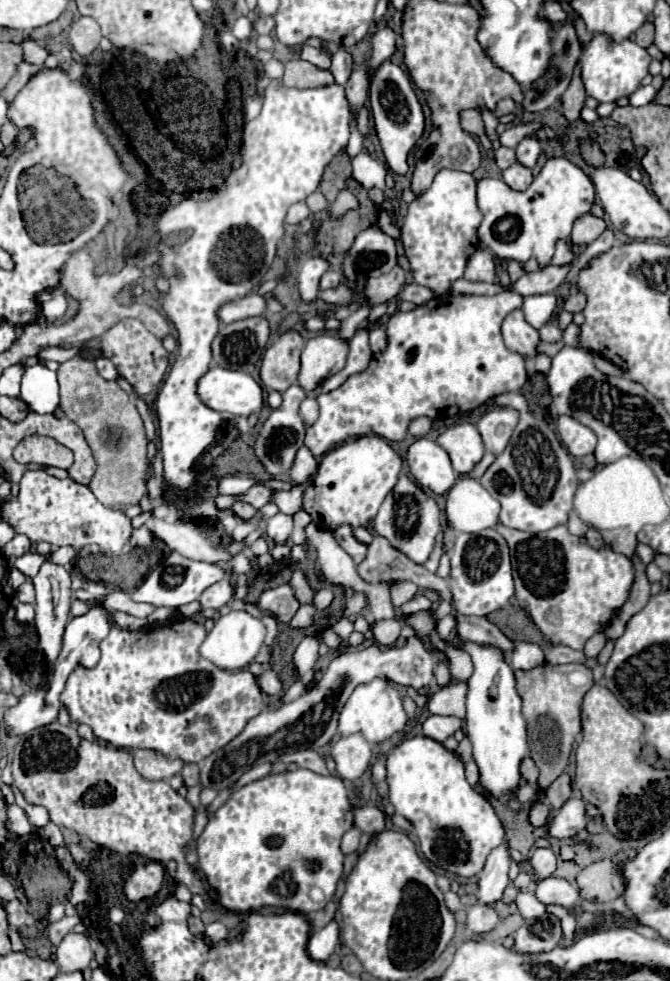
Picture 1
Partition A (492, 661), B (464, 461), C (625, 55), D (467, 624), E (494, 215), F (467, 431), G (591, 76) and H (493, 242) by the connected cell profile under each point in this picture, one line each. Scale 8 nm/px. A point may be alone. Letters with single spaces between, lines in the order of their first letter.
A
B F
C G
D
E H

